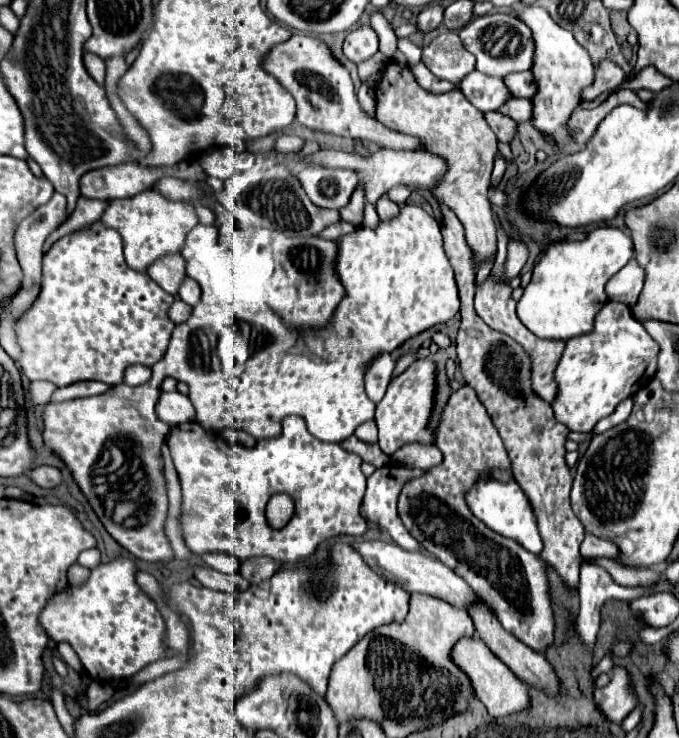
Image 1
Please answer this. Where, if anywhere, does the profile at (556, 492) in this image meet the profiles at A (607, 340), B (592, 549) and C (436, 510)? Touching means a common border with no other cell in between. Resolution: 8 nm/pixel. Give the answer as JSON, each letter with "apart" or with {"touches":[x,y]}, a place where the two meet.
{"A":{"touches":[557,419]},"B":{"touches":[580,546]},"C":{"touches":[492,423]}}

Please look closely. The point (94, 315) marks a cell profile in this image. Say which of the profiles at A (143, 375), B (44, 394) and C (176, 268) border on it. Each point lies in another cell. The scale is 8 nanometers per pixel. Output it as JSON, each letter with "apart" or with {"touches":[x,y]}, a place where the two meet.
{"A":{"touches":[131,365]},"B":{"touches":[46,379]},"C":{"touches":[159,285]}}

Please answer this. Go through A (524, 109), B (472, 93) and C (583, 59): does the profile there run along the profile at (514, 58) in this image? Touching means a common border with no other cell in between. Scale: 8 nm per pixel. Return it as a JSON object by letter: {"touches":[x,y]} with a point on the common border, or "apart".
{"A":"apart","B":{"touches":[488,74]},"C":{"touches":[532,37]}}

